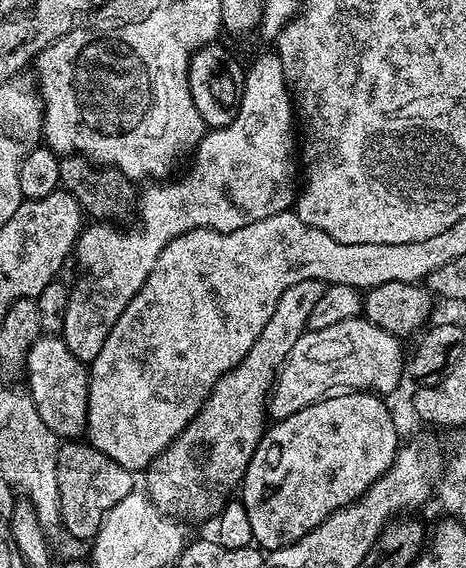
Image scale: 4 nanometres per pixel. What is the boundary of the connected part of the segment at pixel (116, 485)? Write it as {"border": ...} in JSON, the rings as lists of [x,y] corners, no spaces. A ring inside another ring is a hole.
{"border":[[[64,440],[57,451],[57,486],[60,492],[62,528],[67,528],[67,533],[72,538],[90,542],[97,535],[105,515],[109,515],[109,511],[113,507],[117,507],[117,503],[121,503],[121,499],[125,499],[125,495],[129,495],[136,488],[135,481],[131,477],[134,477],[132,470],[121,467],[121,463],[113,463],[113,459],[109,459],[109,455],[101,455],[101,451],[97,451],[86,440]]]}

